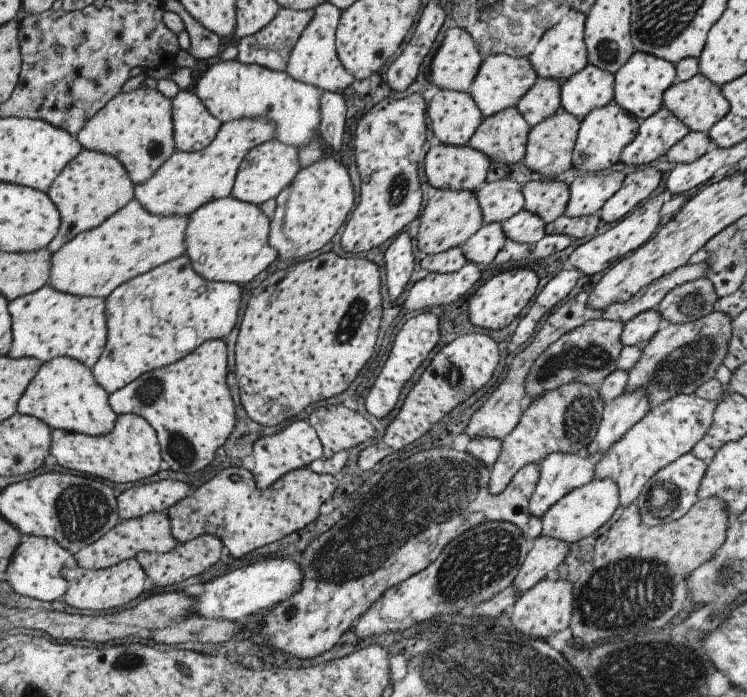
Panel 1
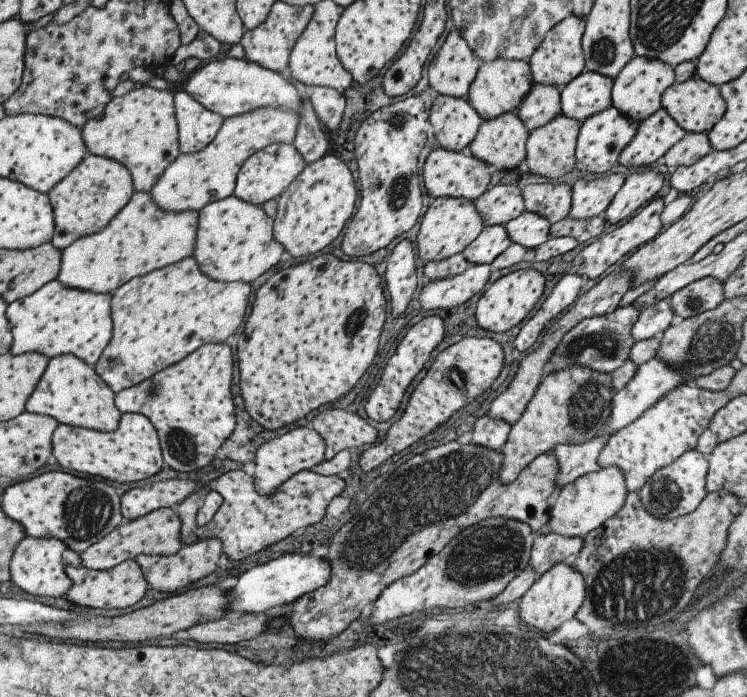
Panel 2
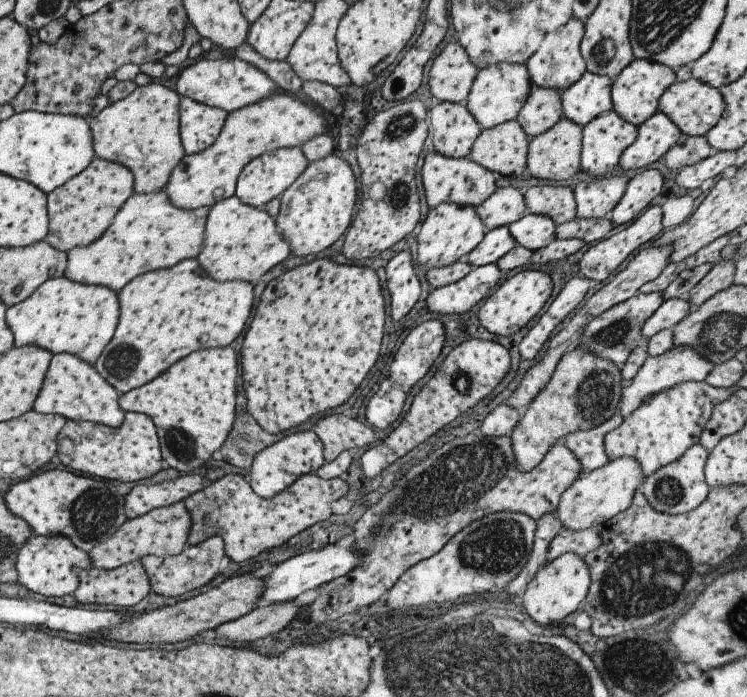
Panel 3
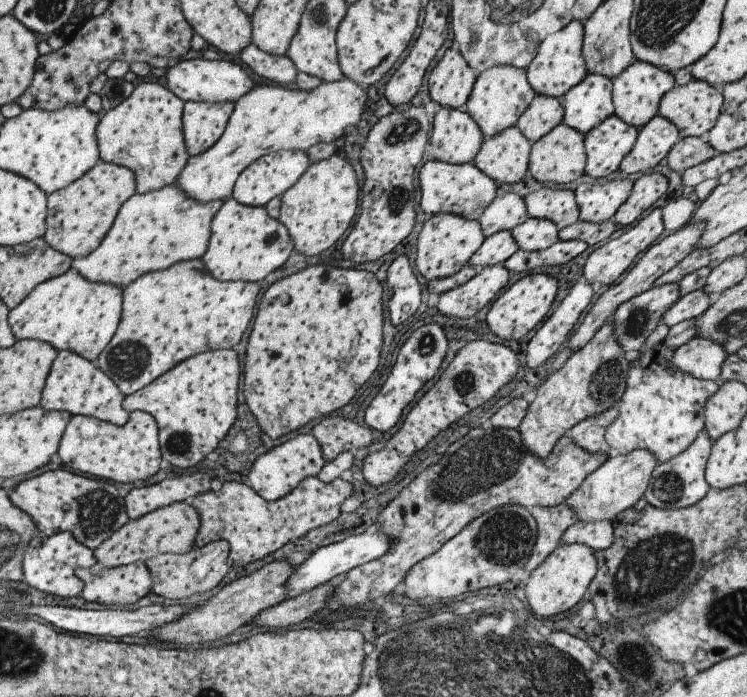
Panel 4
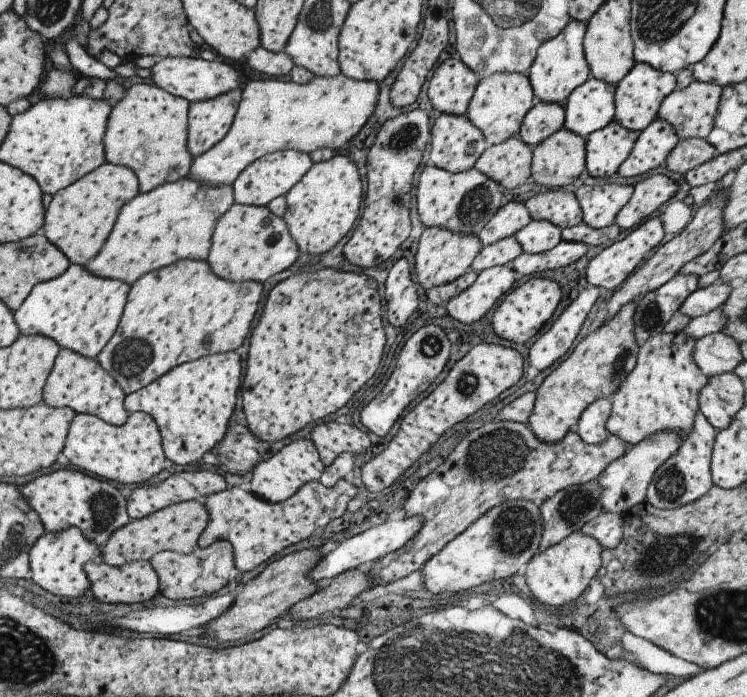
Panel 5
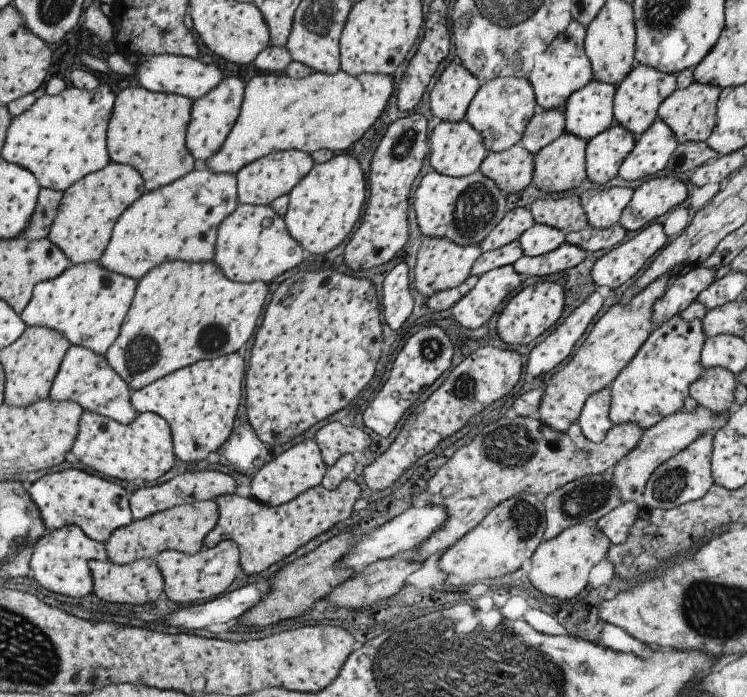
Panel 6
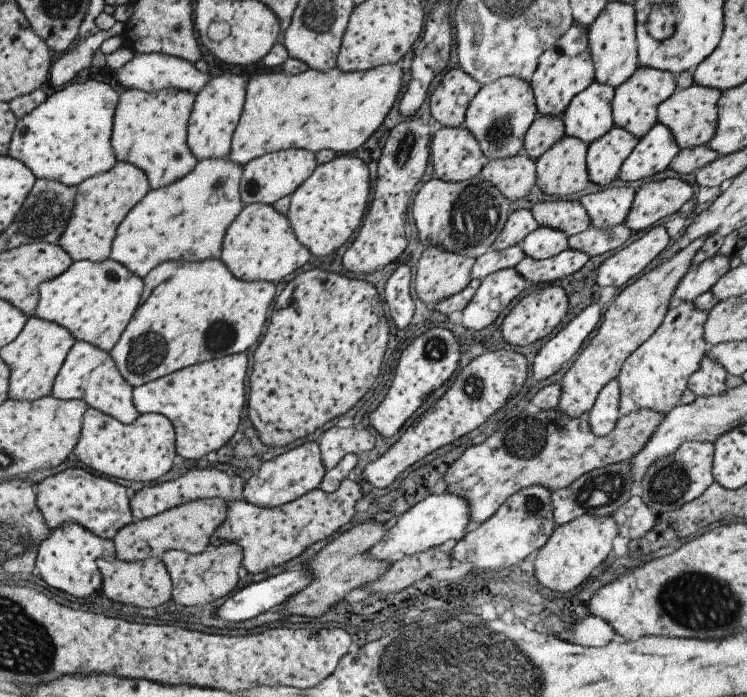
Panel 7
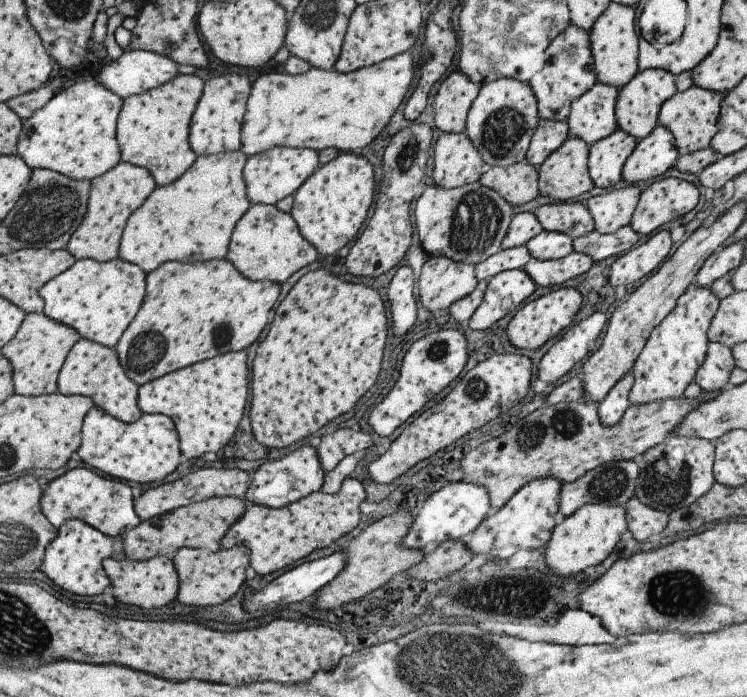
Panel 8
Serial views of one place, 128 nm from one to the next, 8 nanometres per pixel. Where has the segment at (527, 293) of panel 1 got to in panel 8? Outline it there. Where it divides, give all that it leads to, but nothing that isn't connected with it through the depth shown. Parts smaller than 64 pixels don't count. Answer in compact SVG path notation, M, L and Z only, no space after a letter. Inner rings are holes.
M573 287L559 288L559 290L551 291L527 304L523 304L509 320L506 325L505 336L509 338L509 342L515 348L523 348L523 350L535 350L539 346L543 346L547 340L555 338L561 330L565 330L573 316L577 314L577 310L581 306L582 296L579 291Z

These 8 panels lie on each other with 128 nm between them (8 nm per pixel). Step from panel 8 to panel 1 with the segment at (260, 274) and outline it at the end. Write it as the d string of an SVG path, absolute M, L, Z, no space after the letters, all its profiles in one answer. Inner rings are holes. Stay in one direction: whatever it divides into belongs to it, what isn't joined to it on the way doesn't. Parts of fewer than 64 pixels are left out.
M233 197L216 199L187 217L183 230L184 254L193 272L204 280L245 285L276 260L277 252L268 244L269 231L270 220L257 205Z

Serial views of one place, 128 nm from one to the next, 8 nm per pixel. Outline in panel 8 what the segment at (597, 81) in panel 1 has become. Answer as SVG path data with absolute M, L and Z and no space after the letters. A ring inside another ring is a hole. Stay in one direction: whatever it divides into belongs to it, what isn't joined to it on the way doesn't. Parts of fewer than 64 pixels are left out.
M596 82L570 104L565 120L568 136L592 145L609 136L616 128L614 106L619 90Z

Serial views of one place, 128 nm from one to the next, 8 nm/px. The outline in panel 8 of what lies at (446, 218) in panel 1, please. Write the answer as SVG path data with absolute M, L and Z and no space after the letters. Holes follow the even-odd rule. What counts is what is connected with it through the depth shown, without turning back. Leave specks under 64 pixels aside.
M428 256L417 280L417 292L423 308L443 318L449 306L471 294L477 283L474 265Z

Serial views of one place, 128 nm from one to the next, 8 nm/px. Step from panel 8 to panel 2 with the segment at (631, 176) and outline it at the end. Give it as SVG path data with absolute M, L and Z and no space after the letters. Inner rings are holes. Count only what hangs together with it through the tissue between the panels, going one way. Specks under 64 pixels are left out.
M660 107L638 124L633 139L621 150L616 162L625 168L649 167L685 134Z

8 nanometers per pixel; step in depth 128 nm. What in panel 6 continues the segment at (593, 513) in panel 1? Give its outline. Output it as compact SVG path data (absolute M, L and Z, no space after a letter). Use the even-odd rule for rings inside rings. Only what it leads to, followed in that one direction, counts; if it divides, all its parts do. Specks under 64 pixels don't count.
M697 405L694 409L681 410L664 416L659 422L643 430L639 442L623 458L616 462L612 469L614 485L620 492L622 502L633 501L640 507L643 506L643 491L645 483L653 470L668 458L675 456L688 444L691 444L703 433L714 432L721 428L729 418L731 411L725 413L714 413L704 406Z

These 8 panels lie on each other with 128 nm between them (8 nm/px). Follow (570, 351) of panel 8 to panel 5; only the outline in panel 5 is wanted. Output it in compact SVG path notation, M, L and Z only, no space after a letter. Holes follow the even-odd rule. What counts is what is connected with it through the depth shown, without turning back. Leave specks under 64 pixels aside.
M588 286L581 290L571 304L557 316L548 330L545 330L529 348L527 362L529 366L541 372L571 348L581 324L585 322L591 306L602 295L598 287Z

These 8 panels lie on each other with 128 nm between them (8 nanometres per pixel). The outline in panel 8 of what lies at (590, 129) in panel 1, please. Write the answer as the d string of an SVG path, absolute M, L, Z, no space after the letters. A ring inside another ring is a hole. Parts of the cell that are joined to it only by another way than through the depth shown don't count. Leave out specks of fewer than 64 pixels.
M616 128L609 136L588 146L586 165L594 186L609 188L621 180L621 169L637 144L636 138Z

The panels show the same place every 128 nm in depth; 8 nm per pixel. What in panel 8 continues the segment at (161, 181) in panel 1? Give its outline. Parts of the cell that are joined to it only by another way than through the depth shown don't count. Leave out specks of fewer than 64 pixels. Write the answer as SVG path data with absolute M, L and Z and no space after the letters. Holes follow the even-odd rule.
M411 49L350 73L310 67L304 73L296 75L285 72L261 74L250 86L246 100L240 128L240 151L247 157L274 146L305 147L314 151L333 147L337 148L339 153L358 153L387 126L397 106L403 102L405 92L411 86L411 80L413 80Z

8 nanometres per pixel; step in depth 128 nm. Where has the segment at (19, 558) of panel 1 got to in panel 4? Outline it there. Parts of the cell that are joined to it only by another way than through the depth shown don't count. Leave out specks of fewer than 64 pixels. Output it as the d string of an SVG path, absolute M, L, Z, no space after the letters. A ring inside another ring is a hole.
M59 531L51 536L37 534L28 542L22 558L22 573L24 582L31 588L37 588L51 596L71 598L78 596L83 588L83 582L76 577L78 568L89 568L97 562L93 551L83 546L69 531Z

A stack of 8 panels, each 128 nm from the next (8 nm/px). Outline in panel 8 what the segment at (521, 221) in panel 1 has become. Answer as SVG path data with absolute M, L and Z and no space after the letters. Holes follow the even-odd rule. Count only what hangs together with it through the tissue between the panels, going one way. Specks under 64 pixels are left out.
M541 231L524 245L530 256L540 261L560 259L573 252L572 238L555 231Z

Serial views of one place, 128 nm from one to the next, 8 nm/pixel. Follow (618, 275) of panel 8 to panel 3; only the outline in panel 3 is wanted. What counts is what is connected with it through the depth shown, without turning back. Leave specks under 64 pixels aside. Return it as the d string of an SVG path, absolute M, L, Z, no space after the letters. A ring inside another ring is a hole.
M647 206L627 228L609 236L609 238L591 244L579 260L579 276L595 280L595 282L603 282L631 252L635 252L643 244L651 243L655 236L659 236L662 229L661 218L662 212L659 206Z

